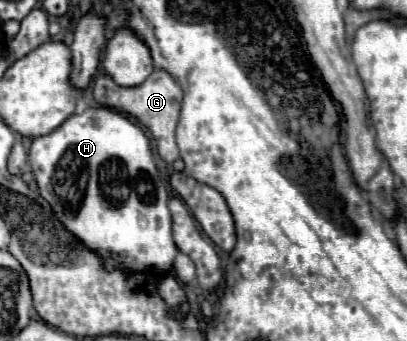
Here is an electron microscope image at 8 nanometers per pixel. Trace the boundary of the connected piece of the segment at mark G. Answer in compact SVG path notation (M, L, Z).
M154 70L154 74L150 74L150 78L146 78L146 82L142 82L140 86L132 86L132 88L118 86L108 74L100 74L100 76L94 78L94 98L102 106L110 106L110 108L126 112L130 116L136 116L150 130L150 134L156 140L158 154L168 164L172 164L178 158L178 146L176 146L174 132L176 132L178 116L180 116L182 88L180 88L178 80L170 72Z

